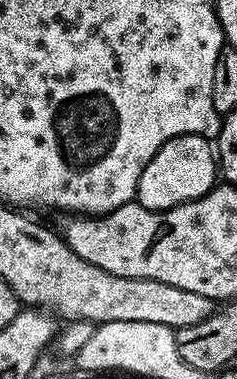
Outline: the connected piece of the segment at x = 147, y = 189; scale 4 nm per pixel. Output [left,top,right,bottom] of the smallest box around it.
[136,135,219,211]

